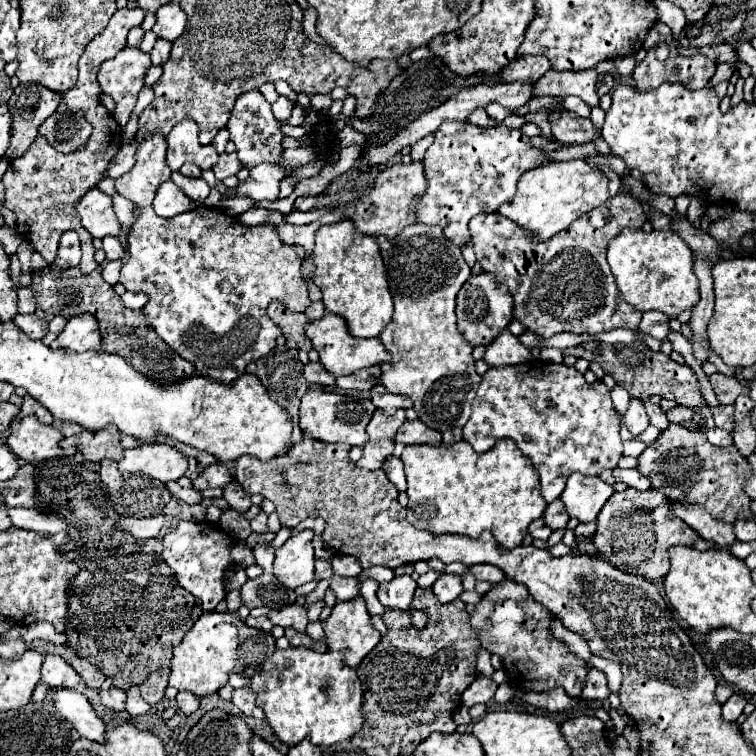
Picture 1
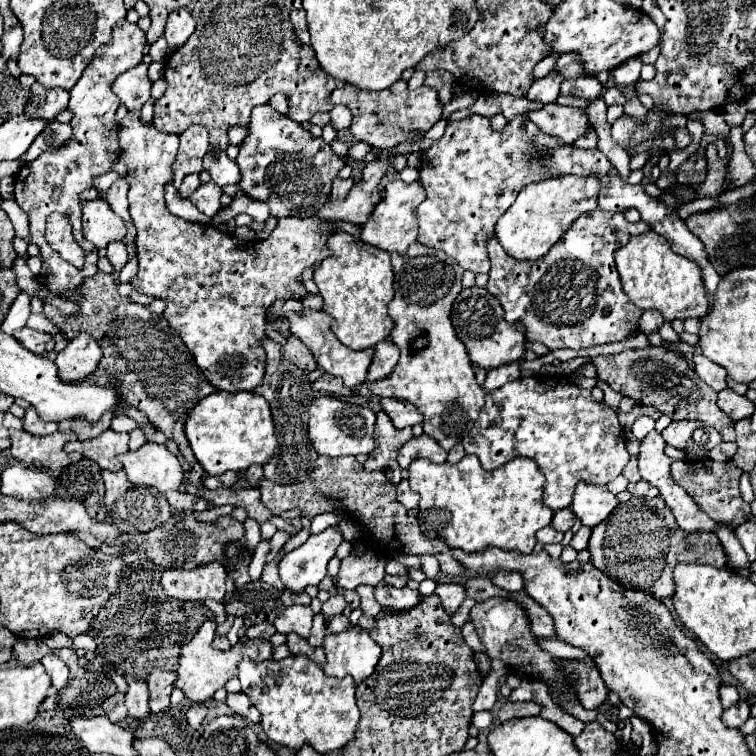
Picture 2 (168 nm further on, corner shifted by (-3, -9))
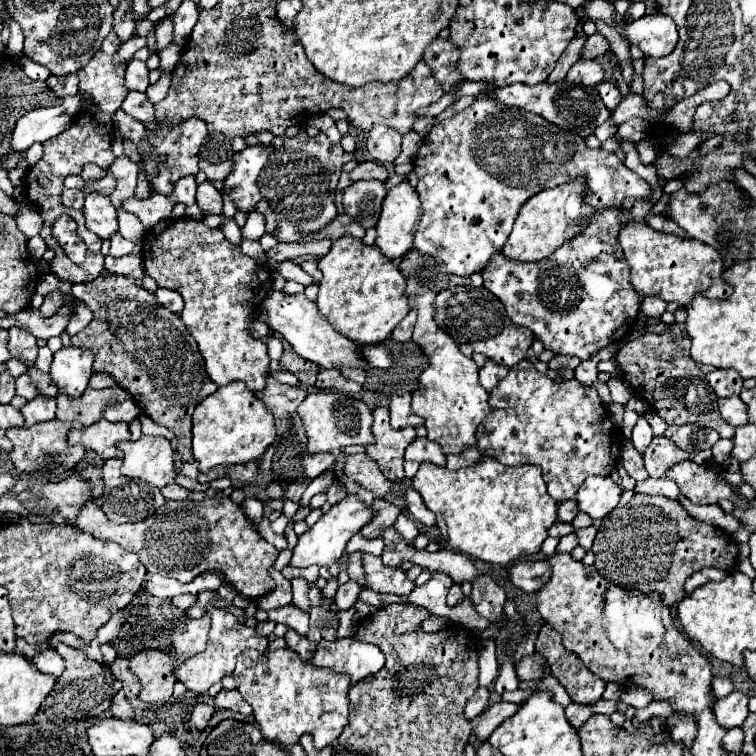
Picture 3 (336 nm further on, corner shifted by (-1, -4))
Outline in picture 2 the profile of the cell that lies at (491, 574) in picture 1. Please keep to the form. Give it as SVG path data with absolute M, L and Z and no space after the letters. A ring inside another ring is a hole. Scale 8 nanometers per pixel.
M499 570L491 582L497 586L497 588L503 588L507 592L521 592L523 590L523 578L519 572L509 572L509 570Z

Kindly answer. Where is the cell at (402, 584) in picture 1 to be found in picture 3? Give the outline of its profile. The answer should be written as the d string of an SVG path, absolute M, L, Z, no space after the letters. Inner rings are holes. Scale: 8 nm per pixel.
M363 553L363 569L365 587L377 593L393 593L407 597L415 589L415 583L401 567L385 567L383 561L371 553Z

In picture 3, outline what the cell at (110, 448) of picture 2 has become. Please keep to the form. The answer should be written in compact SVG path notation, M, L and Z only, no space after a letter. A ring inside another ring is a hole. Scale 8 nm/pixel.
M99 419L97 423L83 427L83 429L71 429L69 431L69 443L71 445L83 445L87 449L97 451L103 459L111 459L115 455L105 455L111 447L115 447L119 441L131 439L127 423L111 423L107 419Z

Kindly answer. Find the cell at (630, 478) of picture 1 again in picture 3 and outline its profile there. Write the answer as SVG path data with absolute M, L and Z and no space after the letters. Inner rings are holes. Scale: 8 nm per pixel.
M651 477L637 483L635 493L661 495L661 497L667 497L667 499L679 499L681 497L681 491L679 491L675 481L671 481L671 479L651 479Z

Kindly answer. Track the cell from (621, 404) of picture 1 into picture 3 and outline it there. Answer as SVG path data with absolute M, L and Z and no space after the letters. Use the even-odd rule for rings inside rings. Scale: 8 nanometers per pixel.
M639 417L637 425L633 429L633 435L631 435L631 441L633 441L635 449L643 455L645 453L645 447L649 447L649 443L651 443L651 439L653 439L653 433L651 433L649 423L645 421L645 417Z

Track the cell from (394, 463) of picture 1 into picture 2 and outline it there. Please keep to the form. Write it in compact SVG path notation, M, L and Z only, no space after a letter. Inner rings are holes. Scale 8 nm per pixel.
M401 480L401 482L397 484L397 500L399 500L407 510L411 510L411 508L417 508L419 494L409 488L409 482L407 482L407 480Z

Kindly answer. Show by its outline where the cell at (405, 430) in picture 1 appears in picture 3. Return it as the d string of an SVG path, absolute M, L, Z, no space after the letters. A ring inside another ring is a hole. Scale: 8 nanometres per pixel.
M417 437L417 439L407 447L405 459L407 459L407 461L419 461L419 463L431 461L431 463L435 463L435 465L439 465L439 467L445 465L445 455L443 455L443 451L441 451L431 439L427 439L427 437L421 437L421 439Z

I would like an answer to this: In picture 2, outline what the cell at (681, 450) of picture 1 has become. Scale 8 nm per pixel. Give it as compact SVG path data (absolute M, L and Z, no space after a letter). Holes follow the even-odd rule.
M673 460L673 464L671 464L671 476L673 476L675 484L679 484L709 518L713 518L717 524L731 526L731 528L737 528L739 524L743 524L751 518L751 508L749 508L749 504L743 502L743 498L739 494L741 472L743 470L735 468L733 460L727 460L727 462Z

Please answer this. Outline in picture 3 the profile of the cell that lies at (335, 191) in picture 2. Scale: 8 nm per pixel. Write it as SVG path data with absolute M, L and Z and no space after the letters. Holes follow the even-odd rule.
M373 161L359 163L359 167L357 167L355 171L351 171L351 179L353 179L353 181L361 181L361 179L385 181L387 177L389 177L389 171L387 171L381 163L373 163Z

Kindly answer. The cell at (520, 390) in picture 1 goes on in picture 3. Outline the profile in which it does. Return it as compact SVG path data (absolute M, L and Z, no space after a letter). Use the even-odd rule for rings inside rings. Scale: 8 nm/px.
M523 359L491 391L489 405L503 409L507 417L493 431L479 431L477 449L503 465L539 465L555 501L573 499L585 477L609 475L617 465L621 433L593 387L579 381L555 383Z

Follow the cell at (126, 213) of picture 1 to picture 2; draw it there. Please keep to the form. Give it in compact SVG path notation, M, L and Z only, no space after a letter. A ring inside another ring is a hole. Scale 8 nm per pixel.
M119 178L105 194L105 200L109 202L111 210L115 214L119 214L125 222L129 222L129 212L127 212L127 190L129 190L129 184L125 178Z

